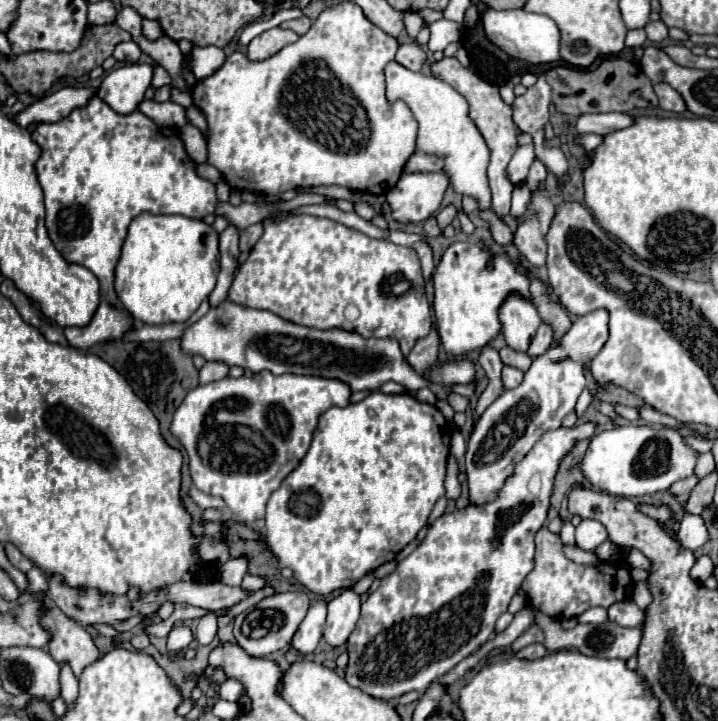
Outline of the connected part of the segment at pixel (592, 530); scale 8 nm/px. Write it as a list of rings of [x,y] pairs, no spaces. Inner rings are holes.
[[[581,520],[581,524],[577,526],[577,532],[575,532],[575,538],[577,538],[577,546],[581,550],[591,552],[607,540],[607,530],[597,520]]]

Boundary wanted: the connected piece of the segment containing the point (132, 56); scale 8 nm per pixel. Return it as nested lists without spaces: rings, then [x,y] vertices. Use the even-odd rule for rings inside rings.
[[[133,40],[121,42],[121,44],[115,46],[113,56],[115,56],[115,60],[119,60],[119,62],[137,62],[139,56],[141,56],[141,48],[139,48]]]

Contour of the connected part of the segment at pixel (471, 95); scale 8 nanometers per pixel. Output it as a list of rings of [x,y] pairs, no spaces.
[[[443,58],[439,62],[431,64],[431,72],[435,78],[451,84],[467,102],[471,108],[471,122],[475,124],[475,128],[479,128],[481,136],[487,140],[487,148],[491,148],[491,160],[489,160],[489,168],[487,168],[487,178],[489,178],[489,188],[491,188],[491,210],[499,216],[505,218],[509,214],[509,206],[511,206],[511,190],[513,184],[507,180],[505,176],[505,168],[509,164],[511,154],[517,148],[517,134],[519,128],[515,126],[515,122],[511,120],[511,106],[507,106],[501,96],[499,96],[499,88],[485,82],[479,74],[475,74],[471,68],[463,68],[457,58]]]

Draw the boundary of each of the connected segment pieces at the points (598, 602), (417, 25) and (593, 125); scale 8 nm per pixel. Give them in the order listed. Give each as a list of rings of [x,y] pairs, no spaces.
[[[545,526],[535,536],[535,568],[533,572],[523,580],[523,590],[533,598],[535,606],[541,608],[547,616],[553,618],[575,618],[583,614],[587,608],[603,606],[609,608],[613,602],[627,600],[633,596],[631,588],[631,576],[629,566],[613,566],[611,562],[599,562],[595,566],[587,564],[575,564],[563,554],[563,548],[559,546],[559,534],[549,532]]]
[[[407,12],[403,22],[405,22],[405,28],[407,28],[407,34],[415,40],[419,30],[421,30],[421,26],[423,26],[423,18],[419,14],[415,14],[415,12]]]
[[[583,114],[573,124],[579,134],[593,132],[593,134],[609,134],[619,128],[627,128],[633,122],[629,114]]]

